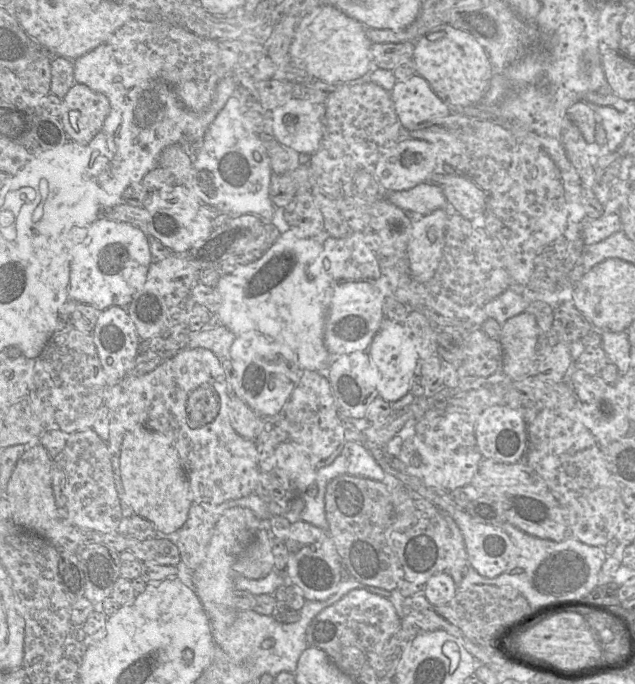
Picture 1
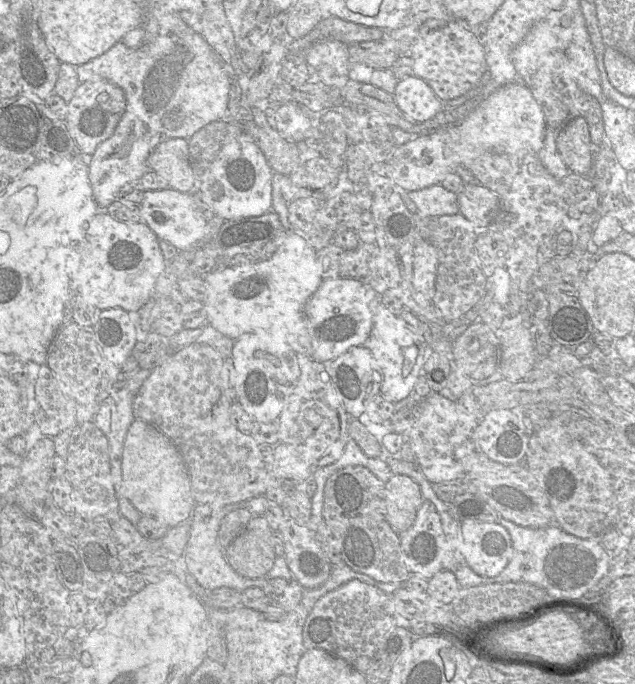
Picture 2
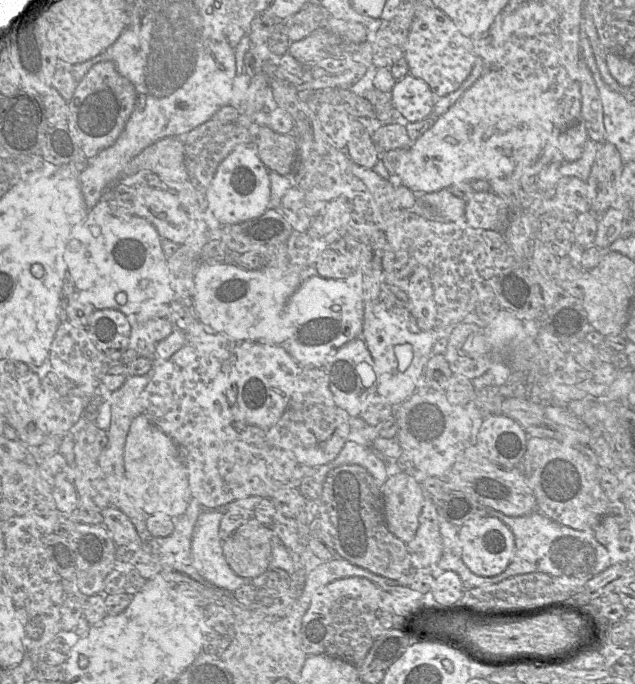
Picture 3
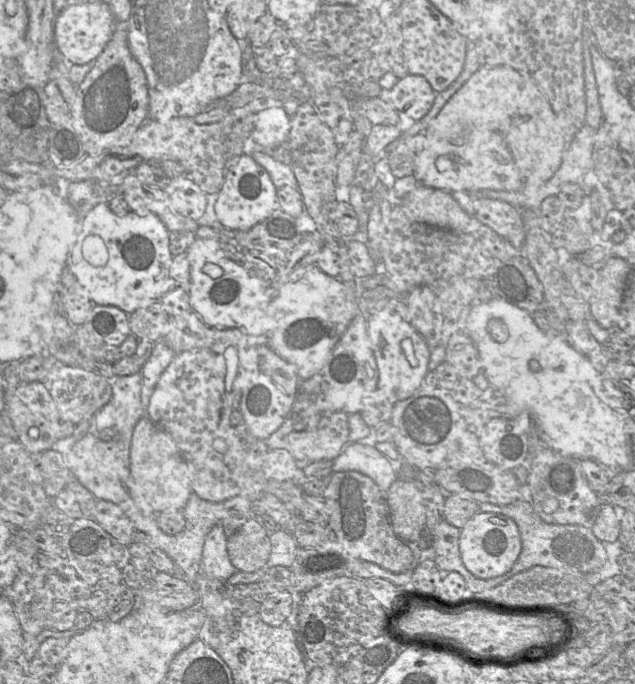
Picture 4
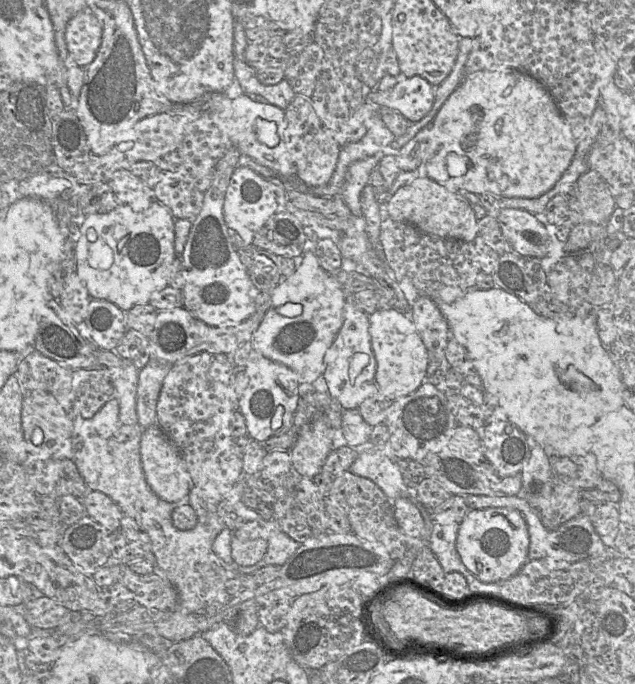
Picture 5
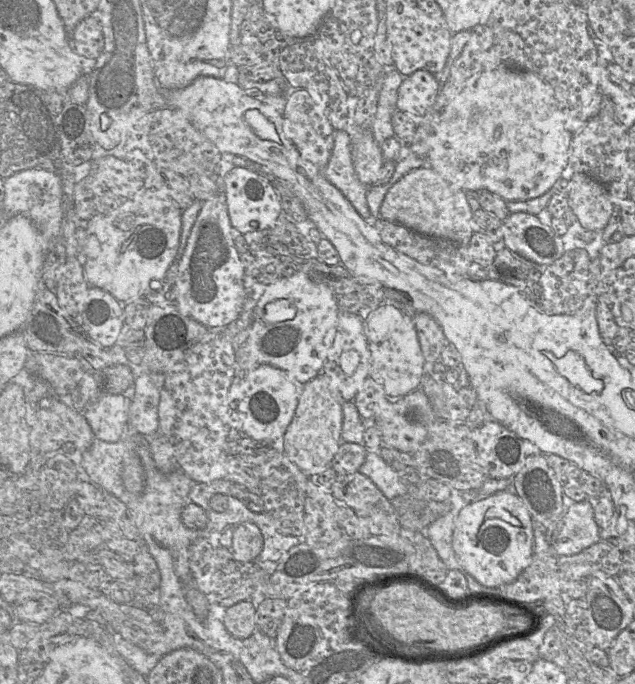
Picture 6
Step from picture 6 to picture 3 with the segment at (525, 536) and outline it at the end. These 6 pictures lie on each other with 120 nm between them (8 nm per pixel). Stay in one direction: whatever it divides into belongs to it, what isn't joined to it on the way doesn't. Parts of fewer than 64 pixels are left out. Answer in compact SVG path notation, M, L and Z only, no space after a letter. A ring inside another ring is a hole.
M487 515L467 521L459 527L458 538L464 564L478 576L499 575L512 560L515 550L514 534L510 527L496 516Z

